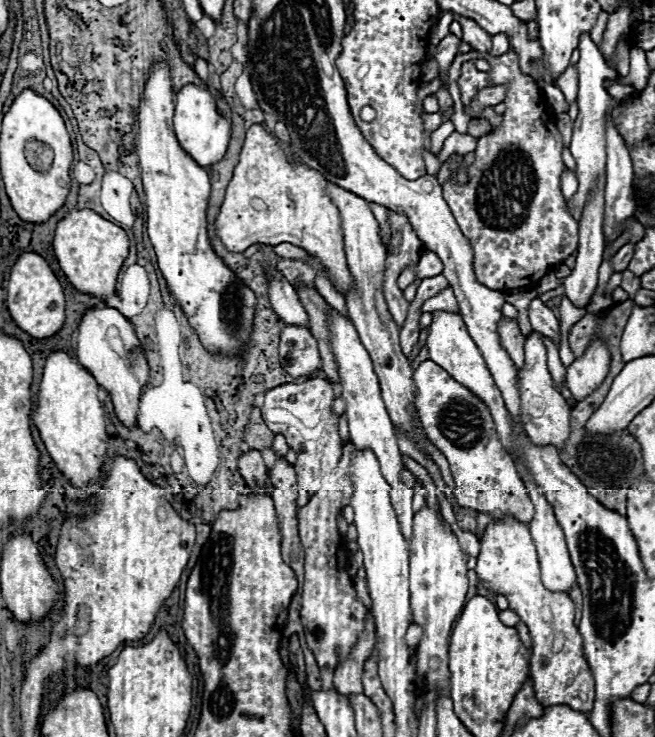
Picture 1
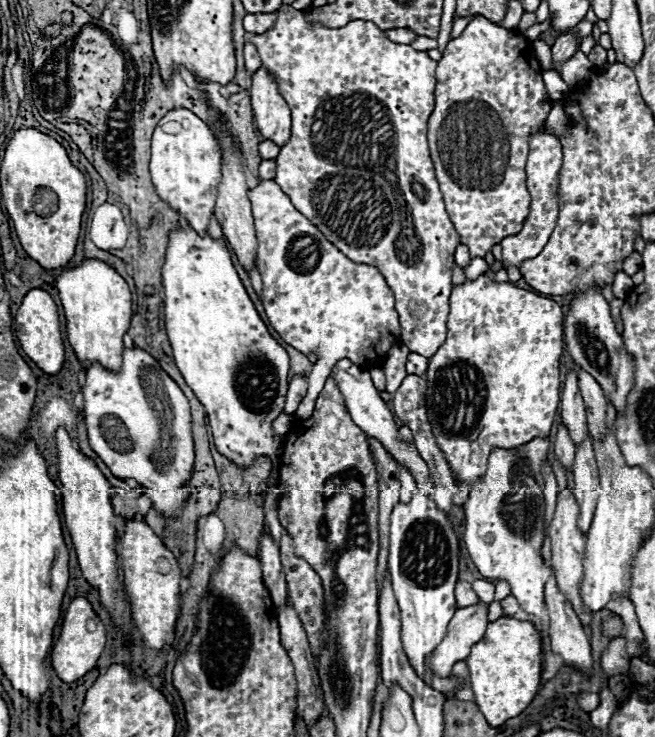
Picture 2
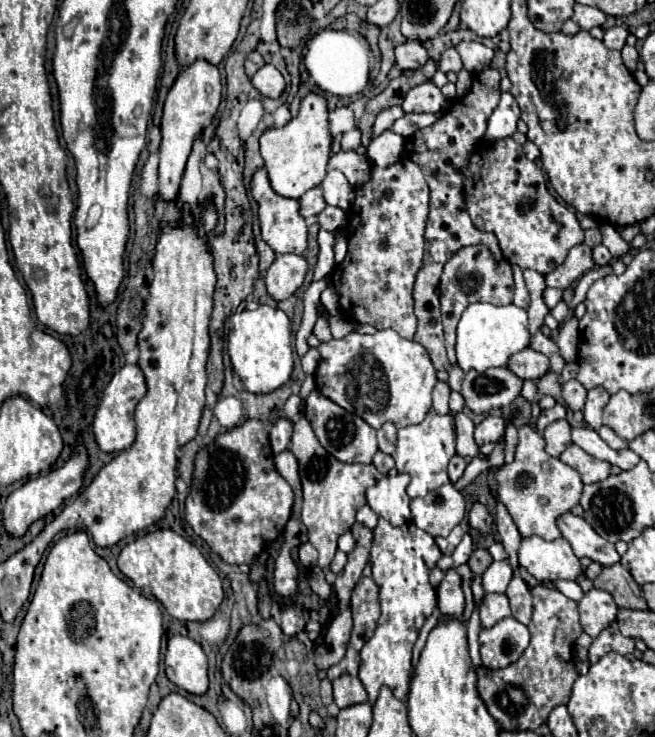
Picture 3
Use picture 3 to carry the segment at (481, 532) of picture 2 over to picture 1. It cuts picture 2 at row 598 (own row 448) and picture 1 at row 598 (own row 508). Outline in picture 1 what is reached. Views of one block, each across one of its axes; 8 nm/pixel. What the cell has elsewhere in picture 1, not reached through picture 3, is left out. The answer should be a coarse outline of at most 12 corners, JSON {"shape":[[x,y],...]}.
{"shape":[[496,518],[474,570],[530,630],[538,702],[588,714],[594,678],[568,594],[526,524]]}

